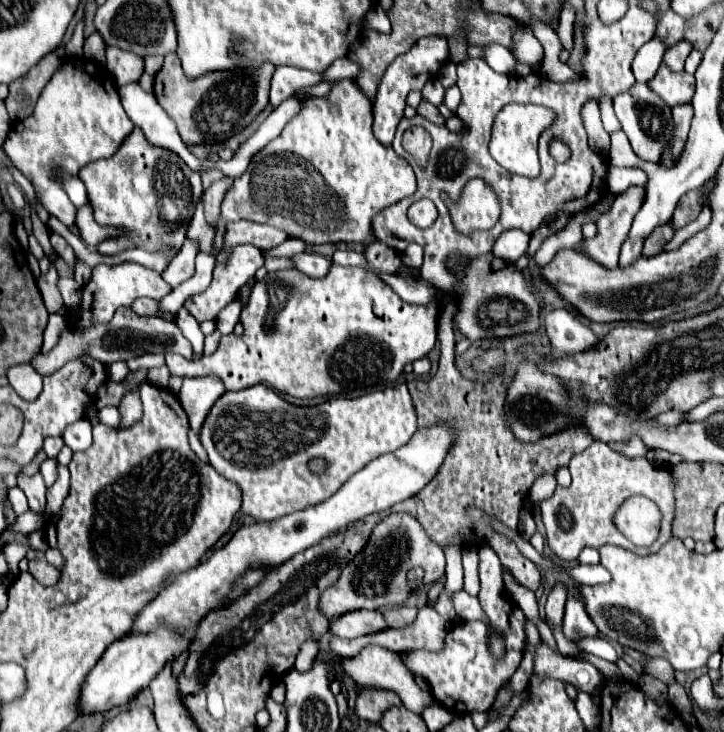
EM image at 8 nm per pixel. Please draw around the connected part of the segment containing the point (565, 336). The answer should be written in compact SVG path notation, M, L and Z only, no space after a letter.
M554 309L544 317L544 327L550 339L550 353L546 357L564 357L564 353L580 353L600 343L600 337L582 323L580 315L572 309Z

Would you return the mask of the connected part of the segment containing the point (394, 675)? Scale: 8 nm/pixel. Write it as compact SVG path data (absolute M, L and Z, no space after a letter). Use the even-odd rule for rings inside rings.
M368 645L364 647L356 657L346 657L340 659L340 667L346 675L350 675L356 683L364 683L364 685L374 685L374 687L384 687L384 689L392 689L400 695L402 703L414 711L414 713L422 713L426 707L430 707L432 703L432 695L428 691L422 691L416 681L414 675L410 673L410 669L404 665L404 661L400 659L398 653L392 653L390 649L378 647L378 645Z

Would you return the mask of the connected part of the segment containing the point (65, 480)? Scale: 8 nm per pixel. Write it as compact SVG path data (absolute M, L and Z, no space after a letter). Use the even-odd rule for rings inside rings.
M58 465L58 479L46 493L46 499L48 499L48 503L46 503L46 517L50 517L50 515L60 511L68 491L70 491L70 471L68 471L68 467Z

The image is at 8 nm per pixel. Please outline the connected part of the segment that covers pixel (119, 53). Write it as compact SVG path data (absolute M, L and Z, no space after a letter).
M106 47L106 69L114 75L118 85L138 81L144 71L144 59L136 53L126 53L116 47Z

